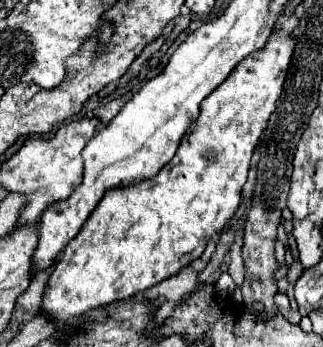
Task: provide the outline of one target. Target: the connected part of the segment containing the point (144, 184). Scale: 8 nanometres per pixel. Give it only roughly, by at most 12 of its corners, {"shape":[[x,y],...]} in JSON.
{"shape":[[293,35],[203,101],[53,267],[59,329],[201,257],[241,203]]}

